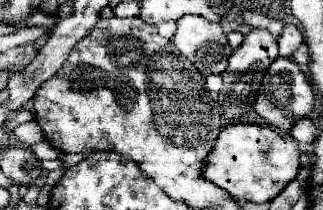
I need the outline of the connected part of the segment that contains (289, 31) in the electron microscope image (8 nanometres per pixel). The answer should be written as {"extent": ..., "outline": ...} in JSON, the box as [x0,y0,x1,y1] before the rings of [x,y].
{"extent":[277,25,303,57],"outline":[[[285,25],[277,43],[279,43],[279,55],[281,57],[291,57],[295,53],[295,49],[303,43],[303,35],[295,25]]]}

